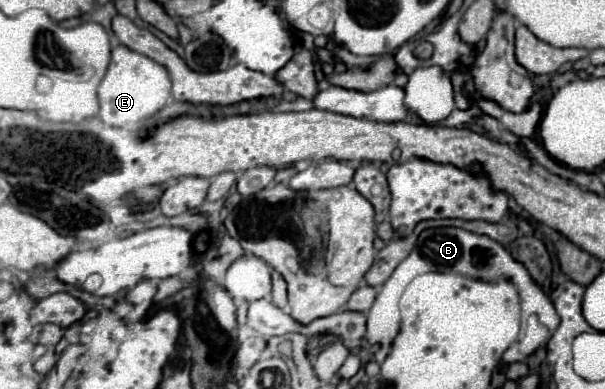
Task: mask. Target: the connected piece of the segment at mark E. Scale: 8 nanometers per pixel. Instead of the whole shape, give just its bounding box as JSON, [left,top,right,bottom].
[98,45,172,127]

